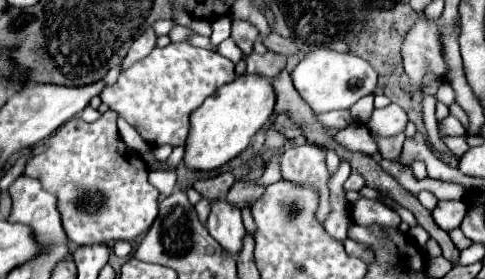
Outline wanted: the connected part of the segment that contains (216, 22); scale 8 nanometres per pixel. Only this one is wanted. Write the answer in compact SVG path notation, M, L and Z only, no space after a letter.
M219 16L211 20L211 42L219 46L225 38L231 36L231 18L229 16Z

